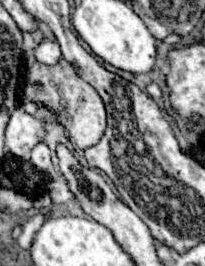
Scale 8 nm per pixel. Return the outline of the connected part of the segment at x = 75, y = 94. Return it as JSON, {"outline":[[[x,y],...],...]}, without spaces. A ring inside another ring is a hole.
{"outline":[[[59,59],[55,65],[35,61],[27,75],[25,99],[33,101],[39,107],[51,109],[57,115],[57,121],[65,127],[73,145],[79,149],[93,147],[105,133],[105,105],[99,93],[87,81],[83,81],[73,65],[69,65],[65,59]]]}

